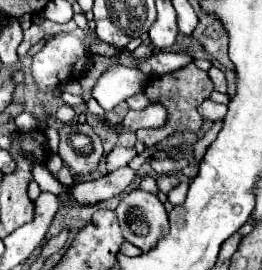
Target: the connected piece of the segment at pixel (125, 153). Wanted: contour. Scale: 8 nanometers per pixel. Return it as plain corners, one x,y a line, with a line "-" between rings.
116,145
106,158
107,173
112,173
118,167
128,165
134,157
138,155
136,147
126,147
126,145

